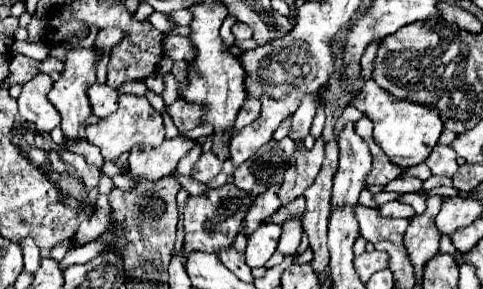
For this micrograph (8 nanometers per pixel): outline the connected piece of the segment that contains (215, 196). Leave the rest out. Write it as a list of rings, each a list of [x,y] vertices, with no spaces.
[[[225,184],[221,188],[209,190],[203,196],[189,196],[189,202],[183,212],[185,252],[195,252],[197,248],[203,252],[219,252],[221,248],[229,248],[235,242],[241,222],[249,212],[251,204],[255,202],[255,198],[257,196],[243,192],[233,184]]]

